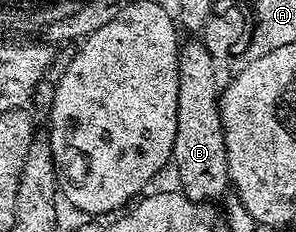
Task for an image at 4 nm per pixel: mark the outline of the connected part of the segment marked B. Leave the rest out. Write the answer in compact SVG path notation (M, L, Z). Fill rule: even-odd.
M191 38L191 40L182 45L179 49L179 89L177 90L177 138L173 142L173 150L171 151L173 157L173 168L175 164L175 172L179 175L178 187L181 189L183 195L190 200L198 200L200 202L215 202L215 199L222 194L223 191L228 191L229 177L227 174L227 151L225 150L225 134L223 133L223 123L221 122L221 114L219 113L219 97L221 95L220 85L215 85L215 68L217 62L209 54L209 50L205 50L202 39Z

